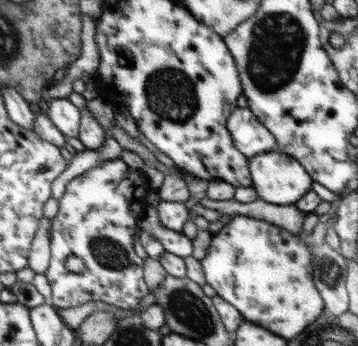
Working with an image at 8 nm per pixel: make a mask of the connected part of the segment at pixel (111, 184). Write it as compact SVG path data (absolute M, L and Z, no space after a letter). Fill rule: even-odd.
M119 157L90 168L66 184L64 195L58 199L59 211L51 222L50 263L45 272L52 288L51 302L57 309L93 300L126 311L149 294L143 280L143 259L133 250L133 230L137 224L131 202L135 188L145 186L145 178L139 171L129 168ZM72 254L85 263L81 274L67 270L67 258Z

